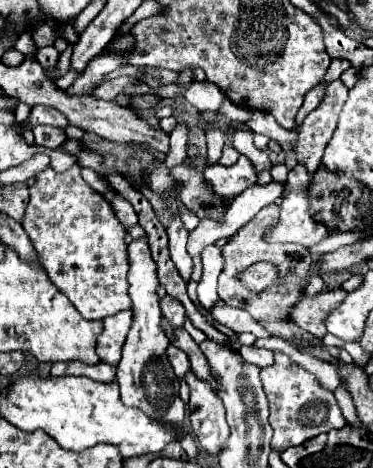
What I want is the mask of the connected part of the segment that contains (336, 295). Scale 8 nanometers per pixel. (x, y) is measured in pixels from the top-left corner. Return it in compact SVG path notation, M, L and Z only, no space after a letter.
M342 287L318 293L314 297L304 297L302 301L298 301L292 311L290 317L294 323L298 323L302 329L306 329L308 333L312 333L314 337L322 339L328 331L324 329L324 321L328 319L330 311L334 307L338 307L344 299L346 299L346 291Z

